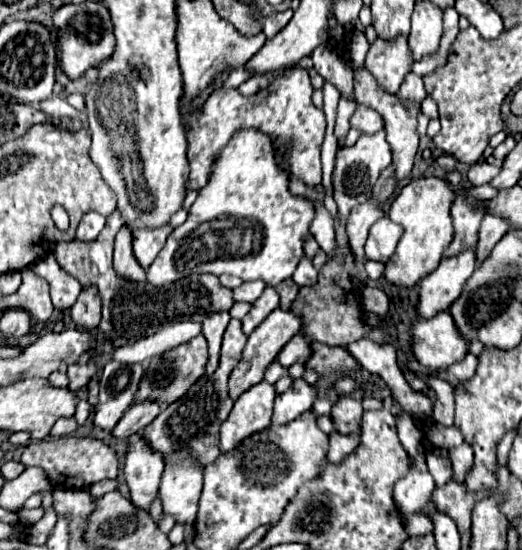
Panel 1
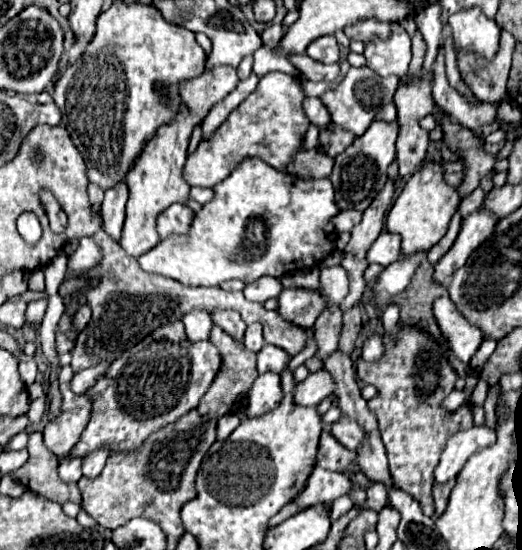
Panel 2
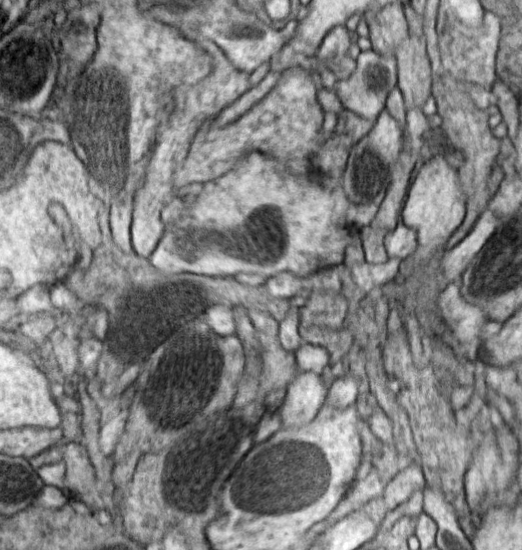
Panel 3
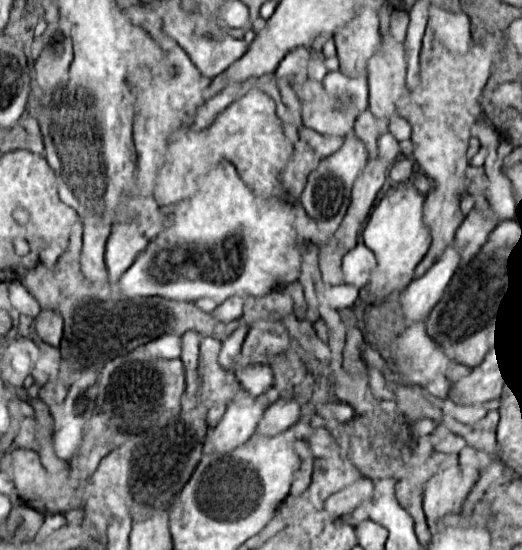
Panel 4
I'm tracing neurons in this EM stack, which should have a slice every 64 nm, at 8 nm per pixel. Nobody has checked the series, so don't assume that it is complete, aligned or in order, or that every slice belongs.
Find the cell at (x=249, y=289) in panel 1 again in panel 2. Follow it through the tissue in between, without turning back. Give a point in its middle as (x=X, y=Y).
(x=266, y=288)

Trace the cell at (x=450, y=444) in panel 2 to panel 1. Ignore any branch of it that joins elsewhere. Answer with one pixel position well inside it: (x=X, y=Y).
(x=490, y=528)

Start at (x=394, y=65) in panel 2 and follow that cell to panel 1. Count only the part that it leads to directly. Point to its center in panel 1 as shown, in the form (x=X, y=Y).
(x=392, y=0)

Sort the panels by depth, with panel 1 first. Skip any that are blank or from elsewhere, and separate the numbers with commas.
1, 4, 3, 2

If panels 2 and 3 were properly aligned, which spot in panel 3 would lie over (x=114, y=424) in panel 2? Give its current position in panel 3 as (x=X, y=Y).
(x=141, y=435)

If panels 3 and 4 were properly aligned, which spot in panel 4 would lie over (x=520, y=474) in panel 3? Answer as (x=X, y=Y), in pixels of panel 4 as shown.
(x=479, y=486)

